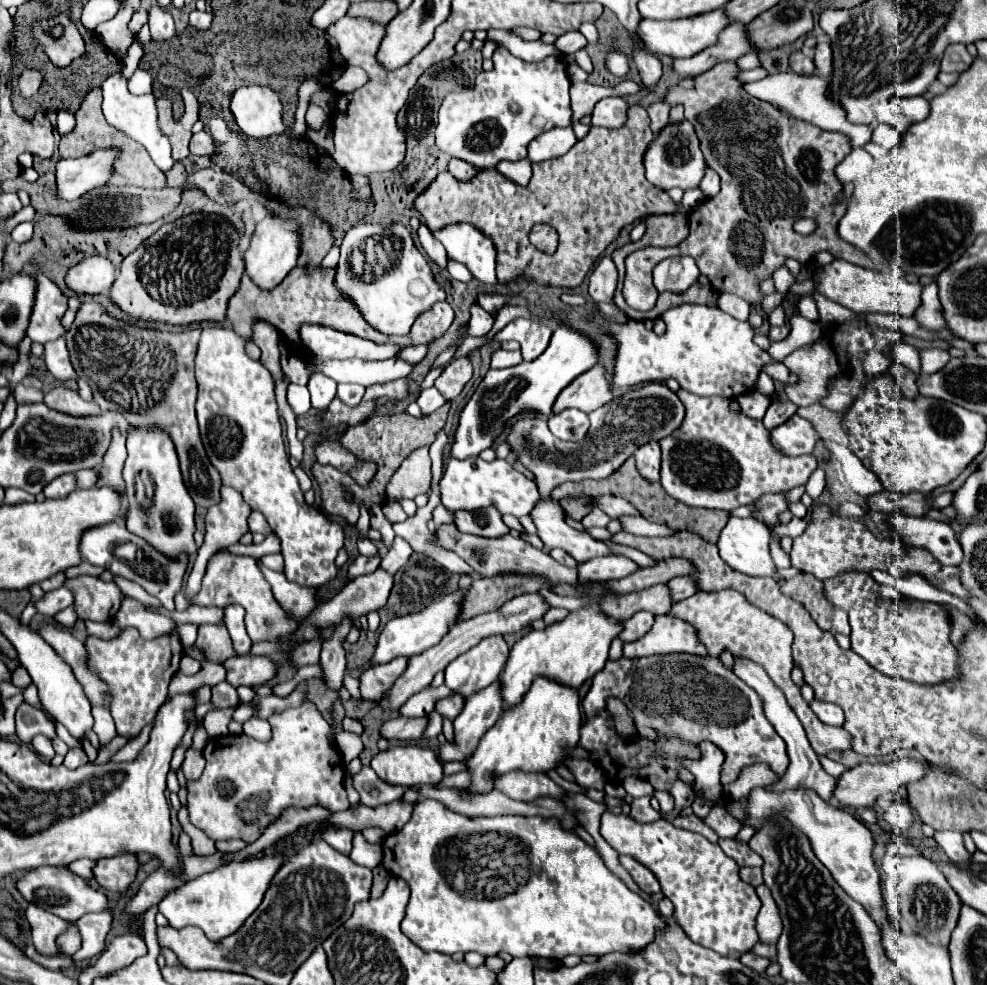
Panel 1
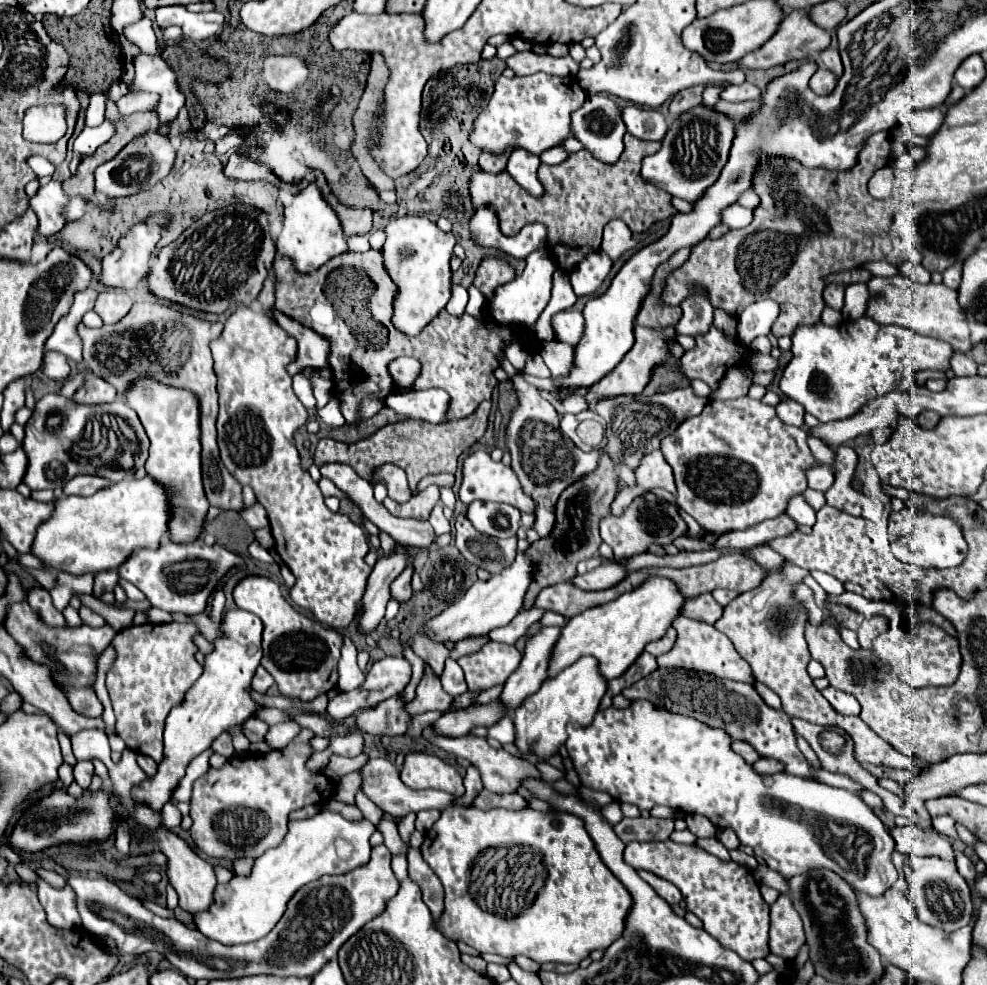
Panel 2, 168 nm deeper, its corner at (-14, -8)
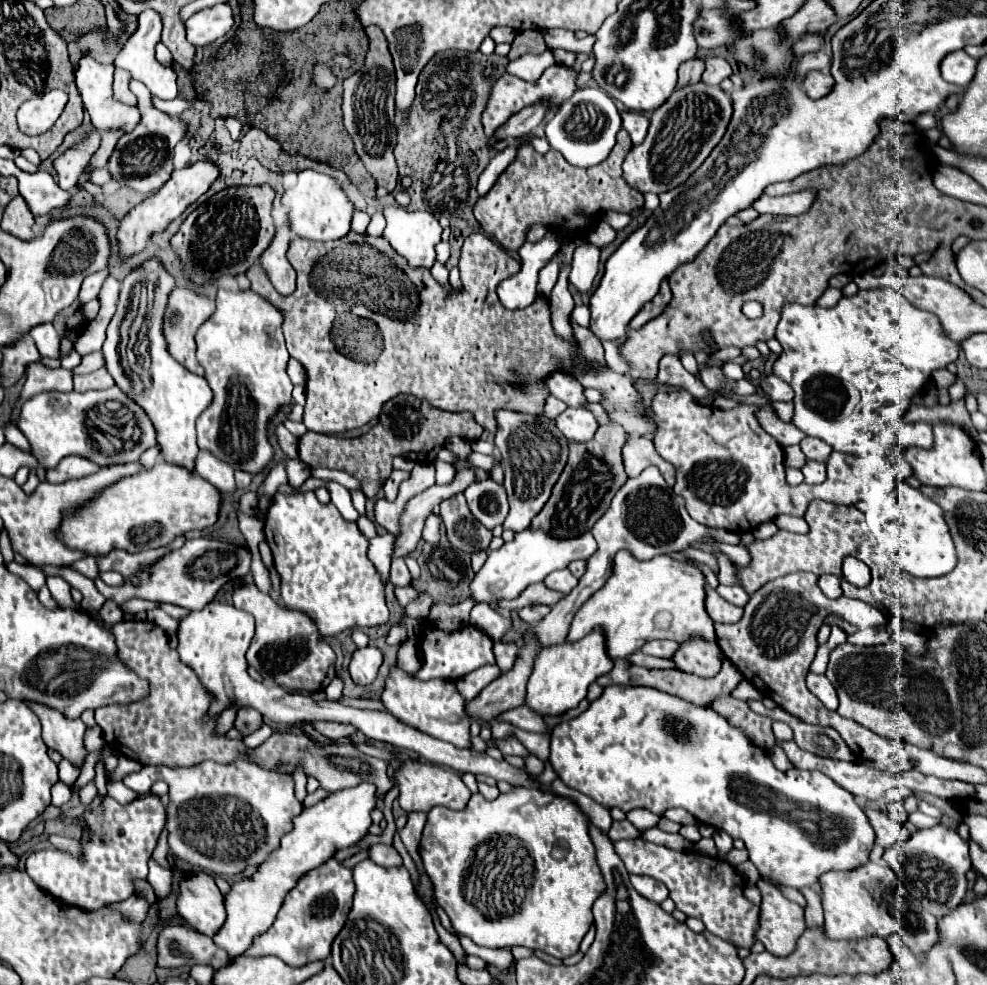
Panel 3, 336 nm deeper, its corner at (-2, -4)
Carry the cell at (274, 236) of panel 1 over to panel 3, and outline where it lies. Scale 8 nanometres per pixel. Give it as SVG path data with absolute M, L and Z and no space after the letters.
M310 169L300 171L296 183L284 191L280 201L288 209L288 223L294 237L304 237L310 241L334 241L342 239L350 231L350 219L354 213L352 203L340 185L328 175Z

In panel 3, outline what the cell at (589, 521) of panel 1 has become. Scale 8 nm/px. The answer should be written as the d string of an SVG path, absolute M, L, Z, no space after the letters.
M644 437L628 439L626 447L622 449L622 459L624 459L624 471L628 477L638 477L646 467L656 465L662 471L662 477L666 479L666 483L670 487L674 485L674 467L656 453L650 439L644 439Z

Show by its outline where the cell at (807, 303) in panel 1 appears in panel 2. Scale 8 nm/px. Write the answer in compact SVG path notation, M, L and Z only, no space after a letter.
M842 283L828 285L826 291L824 291L826 305L834 307L834 309L842 309L842 305L844 305L844 291L846 291L846 285L842 285Z

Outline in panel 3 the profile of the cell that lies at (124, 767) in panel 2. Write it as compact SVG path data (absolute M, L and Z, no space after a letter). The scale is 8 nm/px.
M234 761L234 763L228 763L228 765L220 765L220 763L198 763L194 767L176 767L176 769L170 769L170 767L142 767L138 773L128 773L124 777L124 785L130 787L132 791L138 791L140 795L147 794L154 783L157 781L166 781L170 785L170 803L168 803L168 819L166 819L166 825L168 825L168 845L170 845L170 851L180 857L182 861L190 863L192 867L196 869L204 869L208 873L216 873L216 875L234 875L234 873L242 873L248 865L260 865L268 853L272 849L278 847L280 843L280 837L290 831L292 827L292 819L302 811L302 803L294 797L294 779L286 773L274 773L270 769L262 769L258 765L248 765L248 761Z

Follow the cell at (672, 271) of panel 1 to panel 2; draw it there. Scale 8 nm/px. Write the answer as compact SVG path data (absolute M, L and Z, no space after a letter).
M696 291L696 295L686 299L686 303L682 303L682 311L682 319L676 325L678 333L698 337L710 331L714 321L714 309L710 307L710 303L706 303L702 291Z

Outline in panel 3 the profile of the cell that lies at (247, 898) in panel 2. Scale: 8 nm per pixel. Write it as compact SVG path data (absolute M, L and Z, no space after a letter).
M360 783L354 789L328 795L320 803L294 817L294 829L280 839L280 847L258 865L258 871L250 879L234 883L224 895L226 923L214 935L214 943L234 957L242 955L252 945L252 941L274 923L284 895L296 885L298 879L302 879L302 875L306 875L306 871L312 871L314 867L320 867L332 859L334 849L352 847L368 833L368 827L372 825L370 811L376 807L374 791L374 785Z

